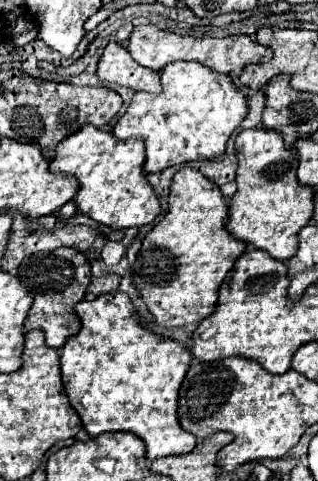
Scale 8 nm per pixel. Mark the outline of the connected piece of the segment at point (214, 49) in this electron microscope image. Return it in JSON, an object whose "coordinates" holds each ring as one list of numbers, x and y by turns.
{"coordinates":[[156,25,136,27,134,33,130,35,128,51,140,65,144,65,148,69,156,69,156,71,164,69,164,65,168,65,172,61,198,61,216,73,234,73,234,71,242,71,250,63,266,63,268,53,272,57,272,49,268,51,268,47,252,41,246,35,240,35,240,37,232,35,232,37,224,37,224,39,190,37,190,35,176,35,172,31,162,31]]}

